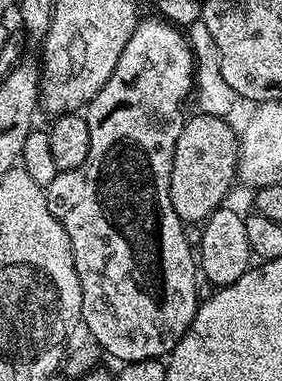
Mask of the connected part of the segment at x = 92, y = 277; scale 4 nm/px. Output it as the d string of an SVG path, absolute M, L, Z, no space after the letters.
M153 17L154 19L143 18L139 22L138 26L134 28L132 37L128 39L128 45L124 47L124 53L120 53L120 61L116 61L116 69L112 69L112 77L108 77L108 81L103 85L96 93L96 97L92 97L89 103L84 108L84 114L86 117L86 124L88 125L88 137L90 138L90 144L88 145L88 157L84 161L84 165L80 165L76 169L71 171L60 171L57 177L52 181L52 185L48 185L44 190L46 193L46 200L48 201L48 209L52 209L52 217L56 217L64 225L64 229L68 233L68 241L72 241L72 257L74 258L74 264L76 265L76 277L80 277L80 293L82 294L82 318L81 322L86 323L86 327L90 330L90 335L95 339L93 342L97 344L103 352L107 351L114 359L119 359L119 364L125 365L128 363L135 363L136 361L144 361L145 359L157 359L161 360L163 357L169 356L170 352L174 350L174 346L184 337L184 333L192 325L194 315L198 312L198 304L200 302L200 294L198 295L198 283L200 284L200 271L196 266L196 255L192 250L192 243L186 240L187 228L182 222L182 218L176 213L176 209L172 209L172 197L170 196L170 174L172 173L172 157L176 153L176 141L180 137L180 129L184 122L184 114L182 115L182 102L186 98L191 98L192 92L196 87L196 72L194 70L194 64L192 63L193 51L190 49L190 40L185 34L182 35L175 24L161 18Z

